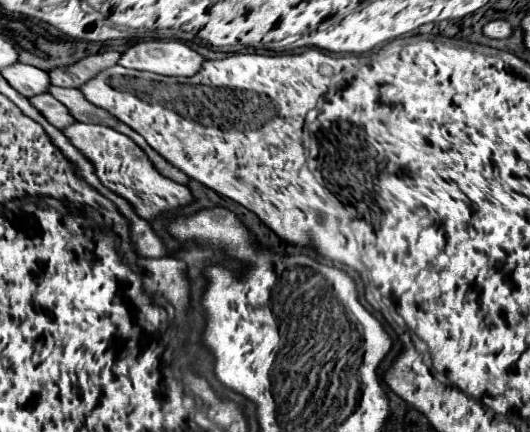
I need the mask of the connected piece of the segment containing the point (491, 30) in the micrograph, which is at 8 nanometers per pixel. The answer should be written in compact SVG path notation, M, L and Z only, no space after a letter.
M492 20L482 28L482 32L488 38L508 38L508 36L512 36L514 28L508 20Z

